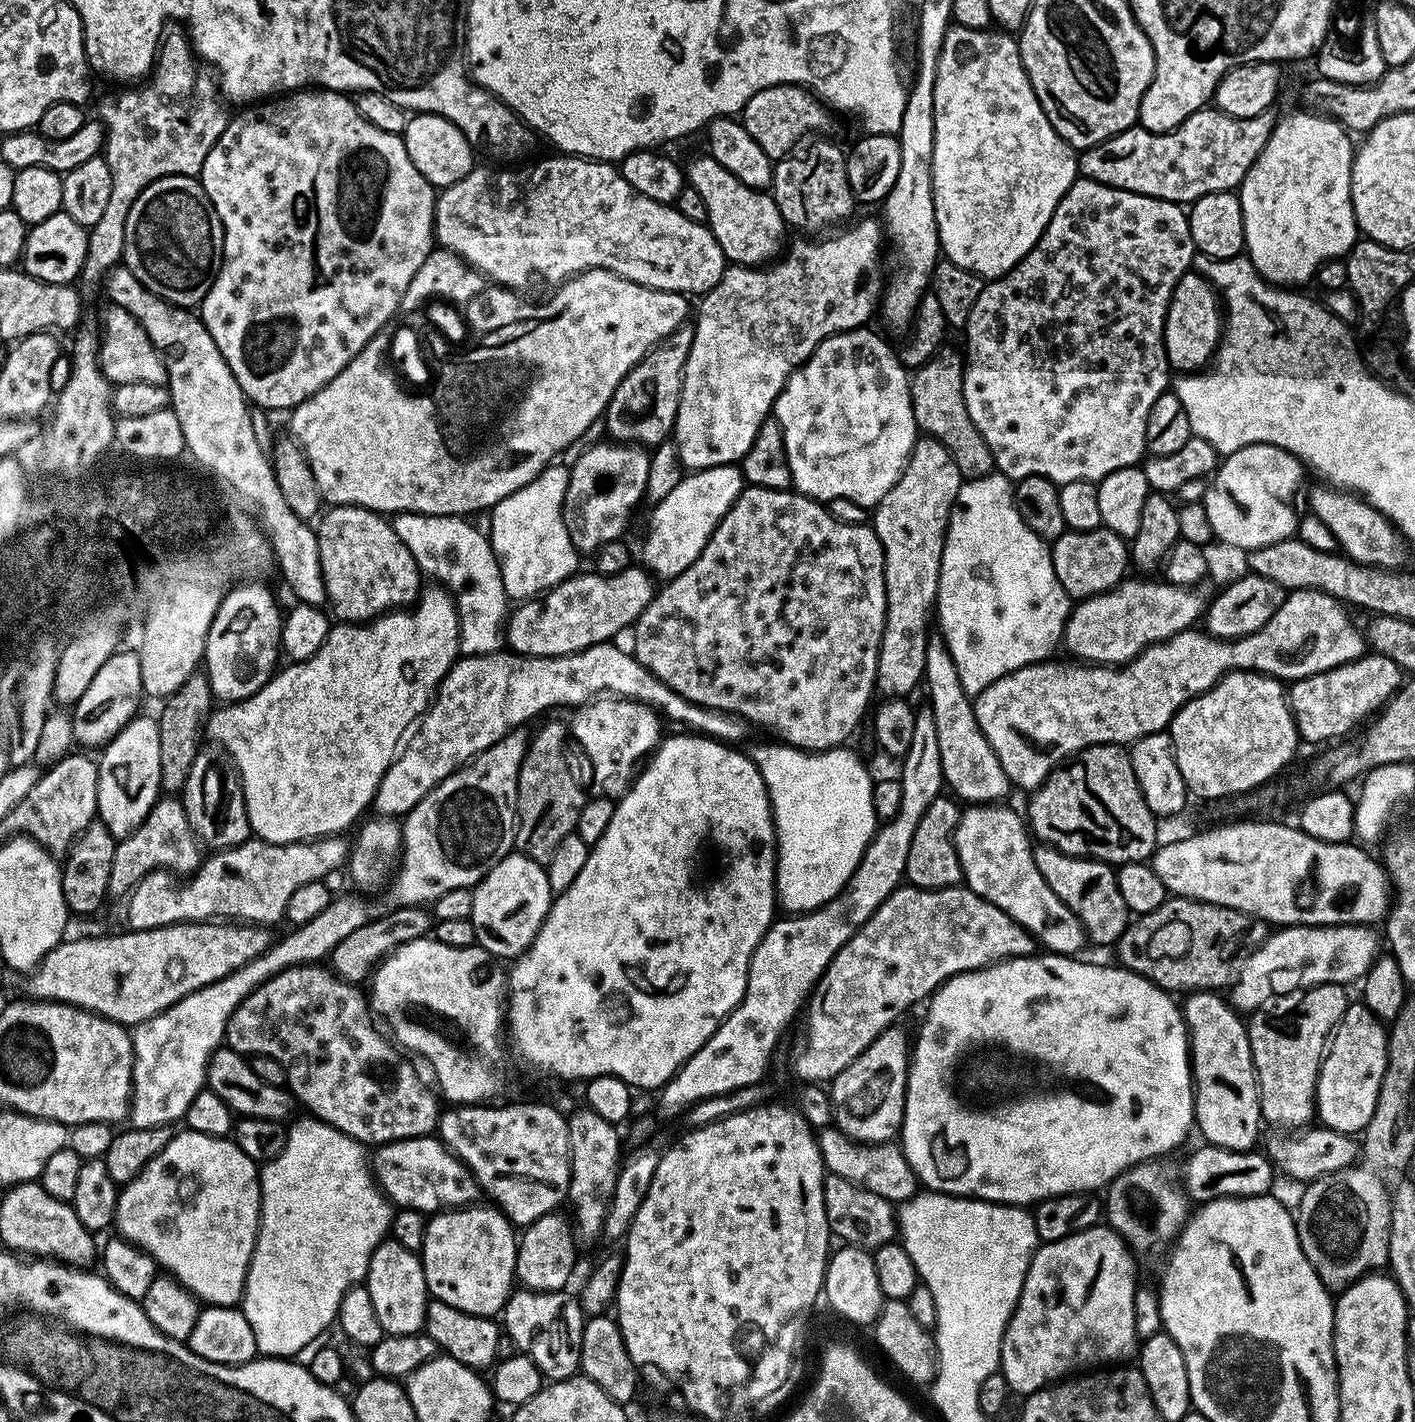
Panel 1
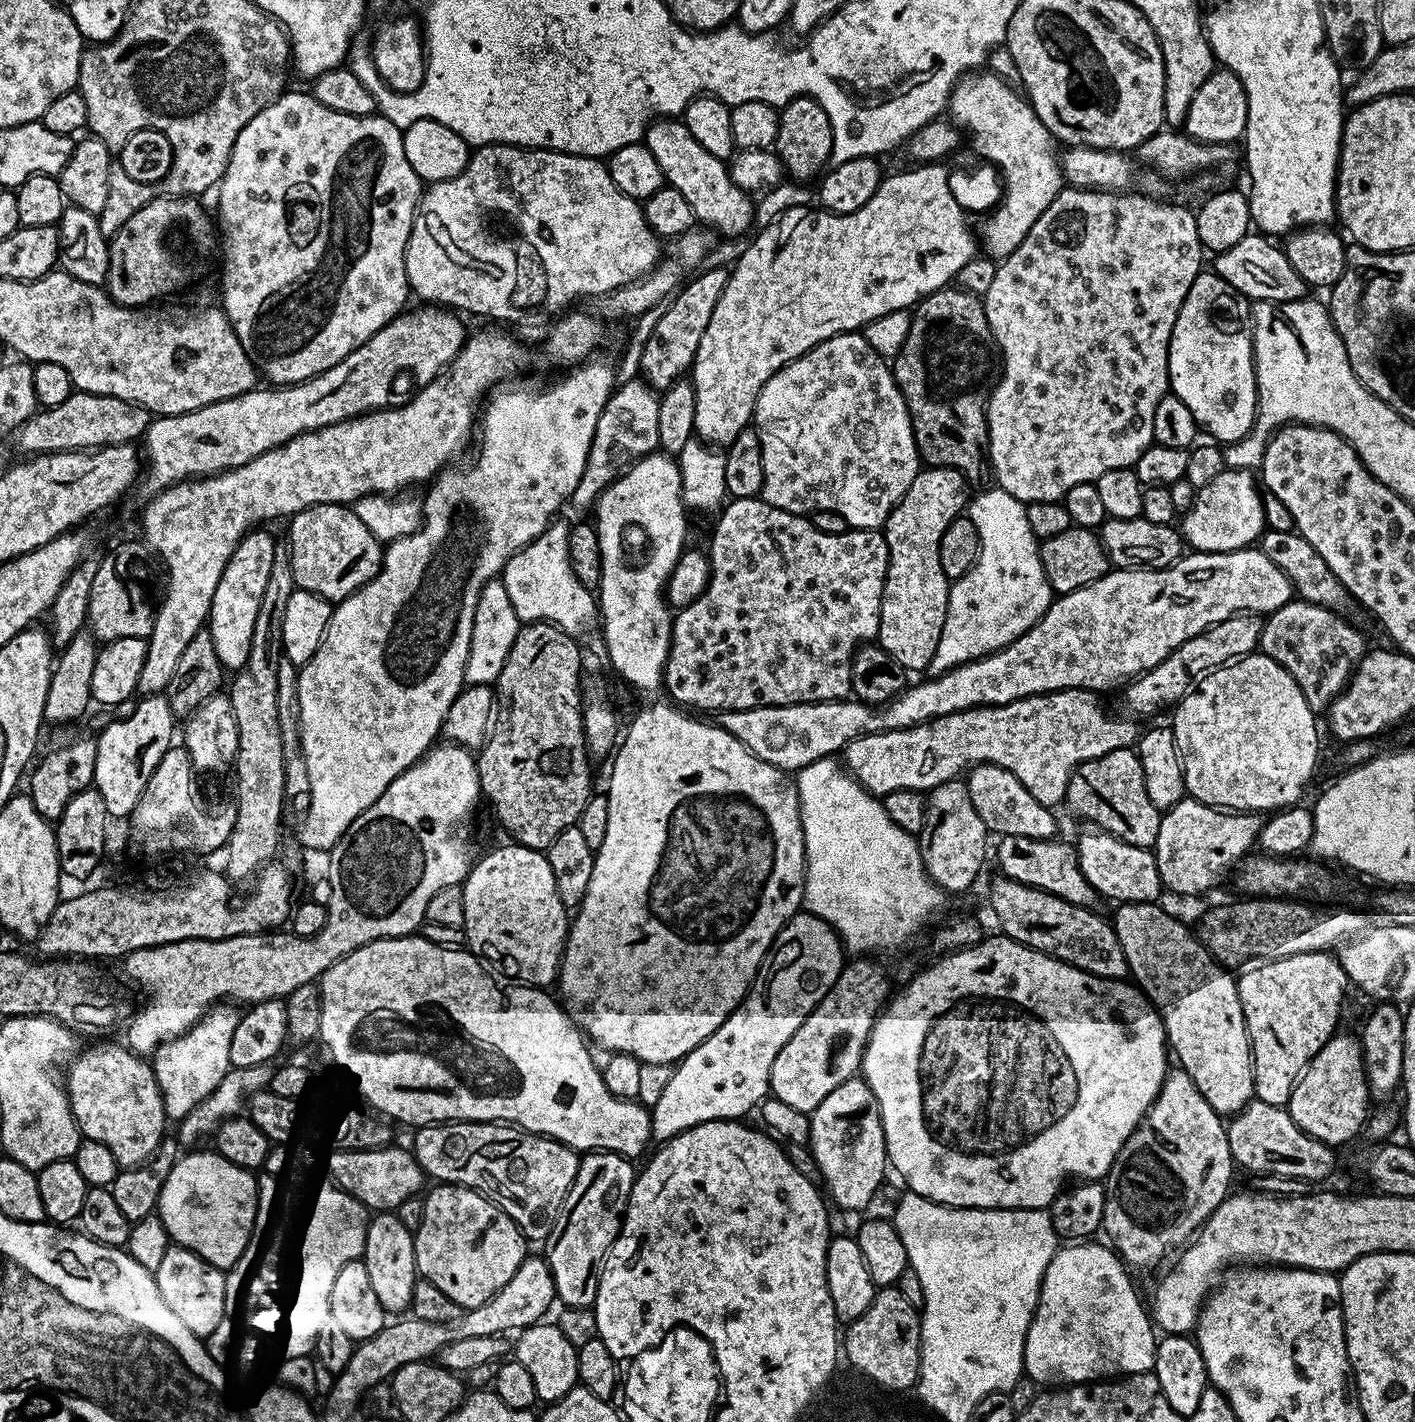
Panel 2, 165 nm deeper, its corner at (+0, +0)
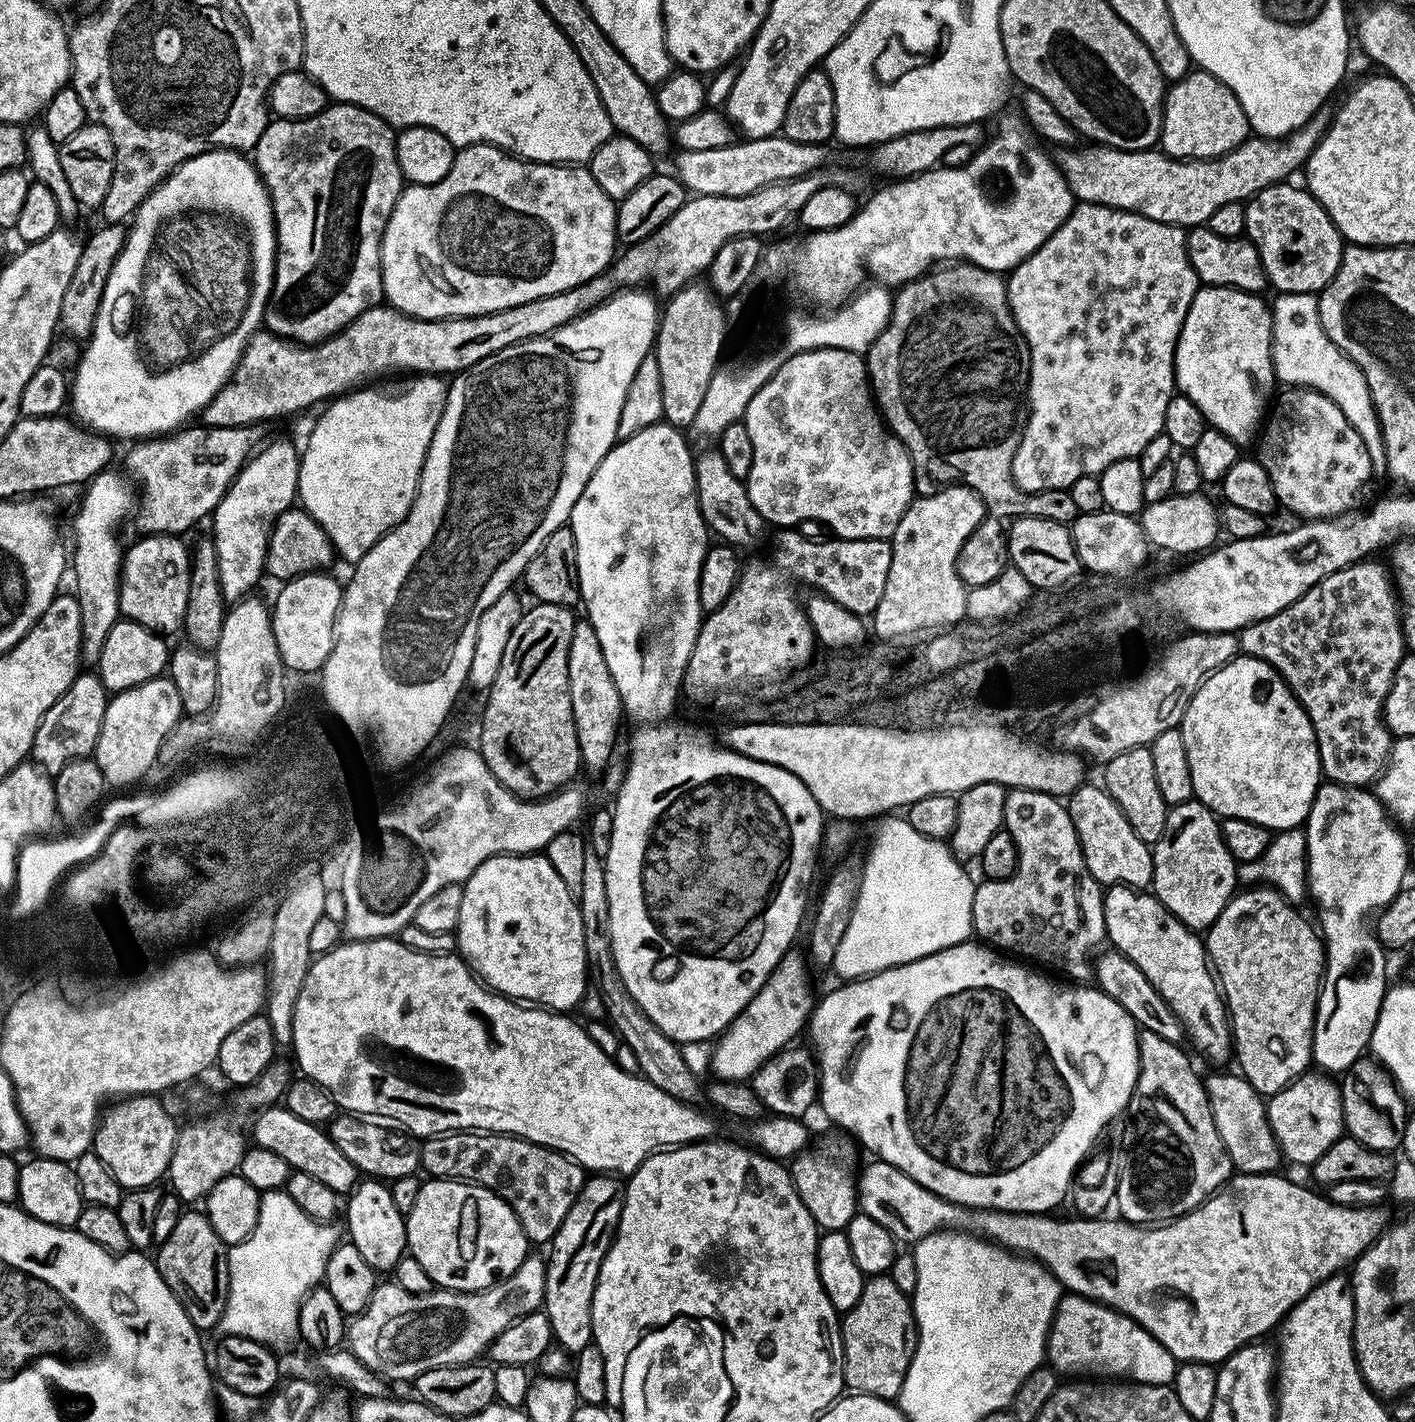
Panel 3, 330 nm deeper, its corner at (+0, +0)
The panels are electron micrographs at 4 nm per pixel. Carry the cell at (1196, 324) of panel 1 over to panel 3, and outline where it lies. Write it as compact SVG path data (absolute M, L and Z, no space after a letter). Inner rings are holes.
M1201 286L1176 343L1177 389L1202 410L1211 427L1241 446L1257 439L1278 388L1272 365L1272 309L1264 298L1237 288Z

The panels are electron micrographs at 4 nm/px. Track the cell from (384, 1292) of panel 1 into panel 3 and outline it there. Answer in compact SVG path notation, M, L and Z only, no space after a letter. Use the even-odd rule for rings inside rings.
M376 1178L361 1179L347 1197L346 1212L347 1208L347 1239L356 1247L358 1254L362 1254L362 1258L366 1258L366 1262L373 1270L375 1270L375 1272L378 1274L384 1274L384 1272L391 1273L393 1269L395 1269L398 1261L406 1255L408 1246L408 1226L406 1223L406 1216L405 1213L398 1210L398 1206L394 1206L391 1187L389 1187L387 1183L381 1182Z

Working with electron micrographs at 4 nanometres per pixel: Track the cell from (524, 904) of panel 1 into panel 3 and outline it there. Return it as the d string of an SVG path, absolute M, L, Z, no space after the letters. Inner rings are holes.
M501 854L492 856L486 862L479 864L472 875L464 881L464 893L462 894L462 914L458 914L458 926L456 927L456 943L459 955L465 964L476 973L477 977L492 991L507 996L517 1002L531 1002L536 1006L543 1006L554 1012L571 1013L571 1008L576 1008L580 1004L580 999L584 996L588 984L590 988L590 973L586 956L586 943L583 941L582 914L577 897L558 878L558 873L554 871L554 866L550 866L548 857L543 854Z

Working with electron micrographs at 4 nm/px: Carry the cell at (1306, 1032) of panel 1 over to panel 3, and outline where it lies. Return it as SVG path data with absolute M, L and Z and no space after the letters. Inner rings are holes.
M1248 886L1237 891L1228 905L1222 910L1222 914L1212 923L1211 928L1206 932L1206 951L1214 975L1220 985L1220 991L1224 997L1228 1009L1228 1018L1232 1026L1232 1038L1234 1041L1234 1060L1240 1063L1239 1071L1244 1079L1254 1086L1254 1090L1261 1096L1267 1098L1278 1094L1287 1084L1292 1084L1299 1077L1309 1071L1312 1064L1312 1027L1316 1021L1316 1000L1320 996L1320 985L1324 978L1324 941L1321 933L1315 927L1308 925L1306 917L1300 913L1299 907L1293 906L1285 900L1282 893L1267 886Z

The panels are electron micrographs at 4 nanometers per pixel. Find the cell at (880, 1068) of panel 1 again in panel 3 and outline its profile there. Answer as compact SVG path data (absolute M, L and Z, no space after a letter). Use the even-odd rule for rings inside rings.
M836 1135L840 1136L824 1136L817 1144L815 1141L790 1164L792 1181L798 1190L798 1198L806 1202L806 1210L810 1210L810 1218L814 1218L817 1229L824 1232L845 1231L850 1218L854 1218L858 1211L854 1183L857 1145L847 1135Z

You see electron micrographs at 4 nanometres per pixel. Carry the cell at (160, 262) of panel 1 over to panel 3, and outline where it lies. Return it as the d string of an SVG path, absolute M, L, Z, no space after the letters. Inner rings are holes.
M104 222L101 228L89 240L83 241L84 249L78 258L78 267L74 269L74 278L70 278L70 286L66 286L66 294L62 294L62 310L59 327L64 328L79 342L87 341L92 335L92 327L98 314L98 306L102 302L102 294L106 290L106 278L118 258L124 245L126 228L120 222Z

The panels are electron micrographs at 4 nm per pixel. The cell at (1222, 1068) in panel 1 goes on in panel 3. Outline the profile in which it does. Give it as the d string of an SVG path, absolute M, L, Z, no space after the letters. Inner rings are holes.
M1113 884L1104 892L1104 930L1107 943L1115 951L1130 958L1130 962L1134 962L1134 966L1138 966L1138 970L1150 978L1150 986L1154 986L1170 1010L1174 1010L1184 1027L1185 1037L1189 1041L1192 1039L1193 1046L1204 1052L1206 1059L1220 1064L1216 1066L1227 1065L1224 1063L1230 1060L1234 1052L1232 1026L1220 985L1210 967L1205 941L1201 937L1199 940L1196 937L1199 935L1193 929L1187 928L1177 916L1170 914L1170 910L1166 910L1163 902L1156 899L1151 891L1127 888L1124 884Z

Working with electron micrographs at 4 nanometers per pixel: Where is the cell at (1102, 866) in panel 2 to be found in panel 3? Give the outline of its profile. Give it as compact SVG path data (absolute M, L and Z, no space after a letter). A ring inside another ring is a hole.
M1085 782L1067 797L1066 807L1074 822L1082 858L1086 858L1086 870L1102 886L1124 884L1127 888L1144 890L1152 883L1152 848L1130 826L1126 814L1110 798L1099 783Z

